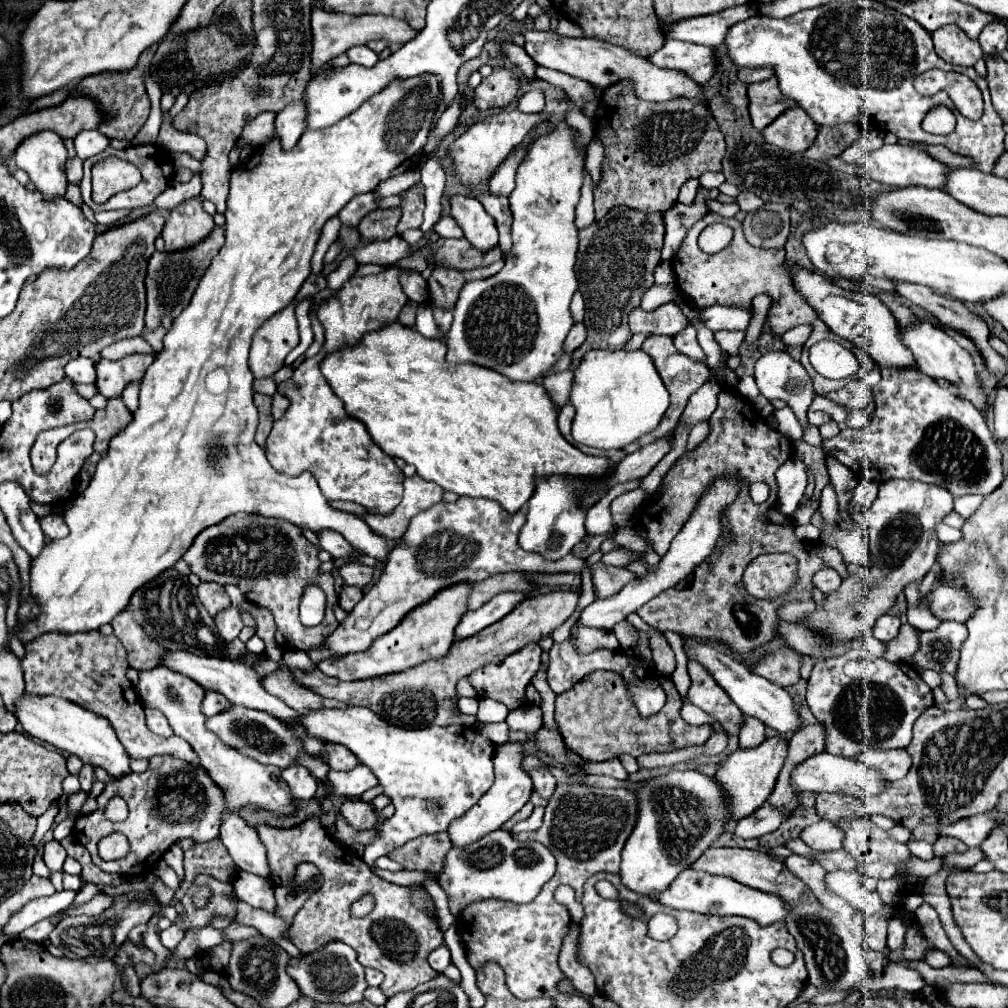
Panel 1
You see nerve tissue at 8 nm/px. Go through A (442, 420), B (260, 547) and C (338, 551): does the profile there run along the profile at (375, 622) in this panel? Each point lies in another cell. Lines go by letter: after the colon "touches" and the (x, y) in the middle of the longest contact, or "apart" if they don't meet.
A: touches (495, 501)
B: touches (326, 639)
C: apart

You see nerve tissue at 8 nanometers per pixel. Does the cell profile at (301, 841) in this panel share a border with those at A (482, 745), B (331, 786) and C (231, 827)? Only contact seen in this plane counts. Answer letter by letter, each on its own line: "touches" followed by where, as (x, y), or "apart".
A: touches (365, 862)
B: apart
C: touches (265, 851)

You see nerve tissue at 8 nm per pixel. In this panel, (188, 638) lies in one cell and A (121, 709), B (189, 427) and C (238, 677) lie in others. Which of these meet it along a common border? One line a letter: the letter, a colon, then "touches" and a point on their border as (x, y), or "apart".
A: apart
B: touches (145, 583)
C: touches (201, 654)

